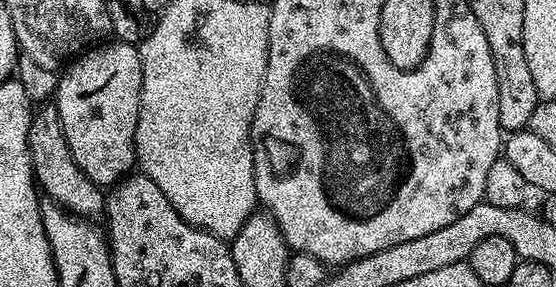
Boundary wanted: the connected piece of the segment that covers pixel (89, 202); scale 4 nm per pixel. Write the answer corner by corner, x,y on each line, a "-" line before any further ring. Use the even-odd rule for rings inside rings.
41,104
33,112
28,146
30,147
32,173
36,176
37,186
51,200
57,201
69,213
85,219
96,219
99,213
101,216
105,212
105,190
94,184
84,174
82,167
78,167
78,163
74,163
74,159
70,155
70,147
66,143
66,135
62,131
62,119
58,115
55,104

